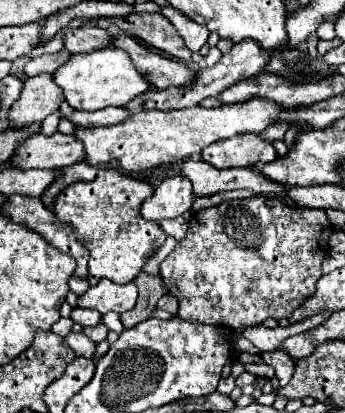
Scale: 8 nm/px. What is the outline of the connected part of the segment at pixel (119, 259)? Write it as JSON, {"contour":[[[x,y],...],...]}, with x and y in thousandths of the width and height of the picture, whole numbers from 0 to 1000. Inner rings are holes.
{"contour":[[[287,409],[270,438],[194,448],[159,482],[154,521],[217,554],[217,574],[258,603],[252,680],[264,690],[281,690],[299,671],[345,690],[380,685],[414,656],[420,632],[472,593],[472,554],[443,535],[420,535],[403,516],[409,492],[438,472],[443,453],[432,443],[368,429],[339,409]]]}

